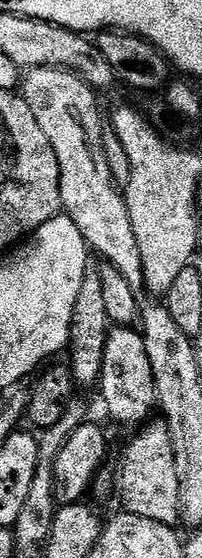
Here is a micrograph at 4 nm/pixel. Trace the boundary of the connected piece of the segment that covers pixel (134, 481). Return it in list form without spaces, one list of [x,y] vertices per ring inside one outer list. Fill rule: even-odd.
[[[151,421],[127,447],[123,455],[123,472],[117,475],[117,495],[123,498],[122,510],[129,515],[149,517],[166,527],[179,523],[181,485],[177,481],[177,461],[166,422]],[[119,479],[119,483],[118,483]]]

